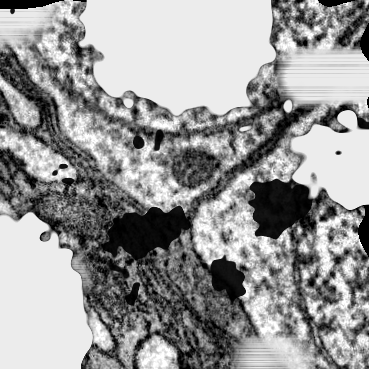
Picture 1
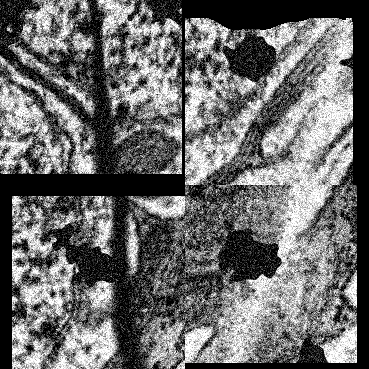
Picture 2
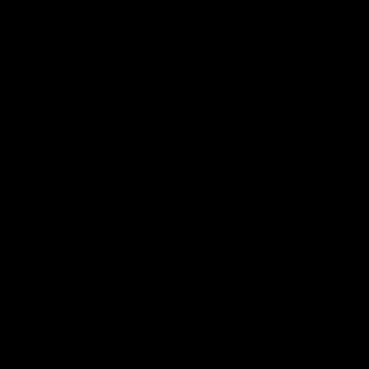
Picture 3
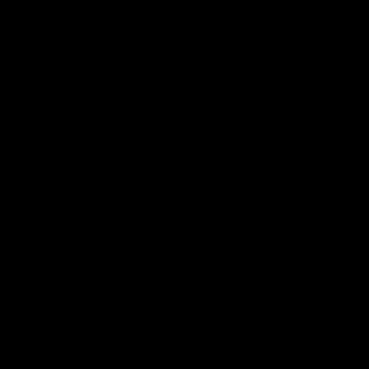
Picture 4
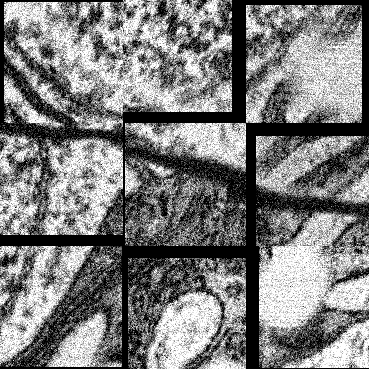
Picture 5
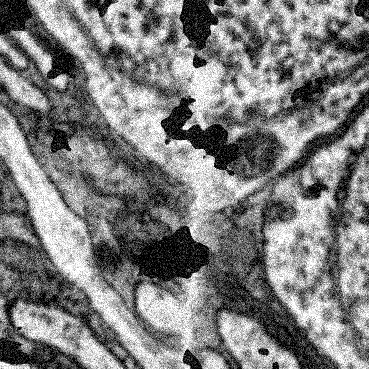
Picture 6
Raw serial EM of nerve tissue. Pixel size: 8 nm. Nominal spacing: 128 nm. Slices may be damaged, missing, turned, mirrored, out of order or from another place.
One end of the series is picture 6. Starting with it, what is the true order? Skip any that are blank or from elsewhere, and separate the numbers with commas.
6, 5, 1, 2

